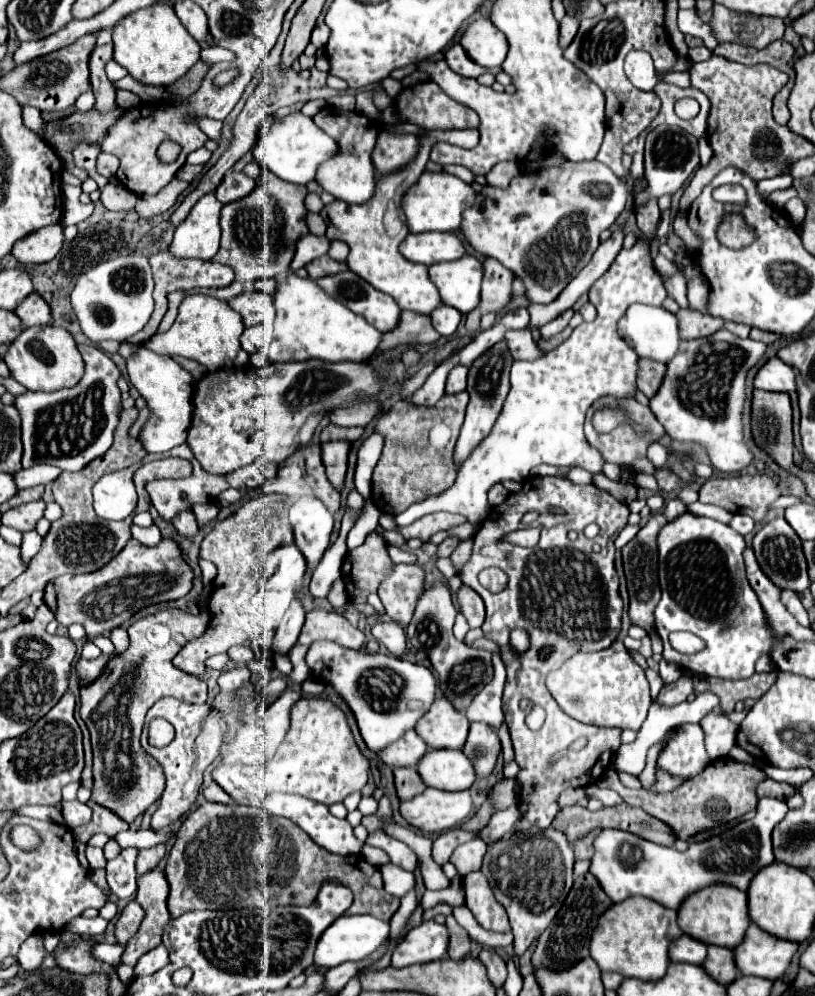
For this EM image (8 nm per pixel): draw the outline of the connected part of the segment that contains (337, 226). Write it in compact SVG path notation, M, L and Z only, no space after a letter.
M425 130L425 134L419 136L419 152L409 164L405 164L403 168L399 168L391 174L377 176L375 194L371 200L367 200L363 204L347 204L343 200L333 200L331 204L323 206L323 210L319 212L327 225L325 234L327 238L343 240L345 244L349 244L347 266L355 274L359 274L363 280L367 280L371 286L375 286L377 290L393 296L395 302L399 304L399 308L411 310L417 314L431 314L441 304L441 296L439 296L435 284L429 282L427 266L413 264L399 254L399 244L409 234L407 226L403 226L401 232L395 238L391 238L383 226L383 218L385 218L389 206L395 206L397 210L401 210L403 194L407 192L407 188L411 188L417 182L417 178L425 170L431 146L435 146L437 142L473 148L479 142L479 132L477 130L431 130L431 132L427 132Z

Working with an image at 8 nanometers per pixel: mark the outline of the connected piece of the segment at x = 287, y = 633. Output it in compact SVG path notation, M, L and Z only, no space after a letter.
M293 600L289 604L289 608L287 608L287 614L281 620L281 626L279 626L277 634L275 634L273 650L277 650L277 652L289 652L291 646L295 644L299 632L301 632L303 620L305 620L305 610L303 610L303 606L301 606L299 600Z

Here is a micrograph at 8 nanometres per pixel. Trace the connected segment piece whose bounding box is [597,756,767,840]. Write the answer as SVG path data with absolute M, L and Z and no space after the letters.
M727 756L727 758L719 758L711 764L707 764L699 776L693 776L683 786L679 786L675 792L667 792L667 794L651 794L647 790L629 790L621 784L613 770L605 770L603 776L597 780L597 784L617 792L623 798L623 802L627 802L631 806L639 806L647 814L667 822L675 830L677 838L689 840L703 830L727 824L731 820L745 816L747 812L755 810L755 806L757 806L755 788L765 778L767 778L767 774L763 770L759 770L757 766L741 764Z

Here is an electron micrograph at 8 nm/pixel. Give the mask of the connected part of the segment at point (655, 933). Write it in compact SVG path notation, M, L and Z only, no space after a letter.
M629 896L601 914L597 928L591 934L589 954L603 972L619 972L621 976L639 980L659 980L669 966L667 948L671 940L681 934L675 910L669 910L645 896Z

